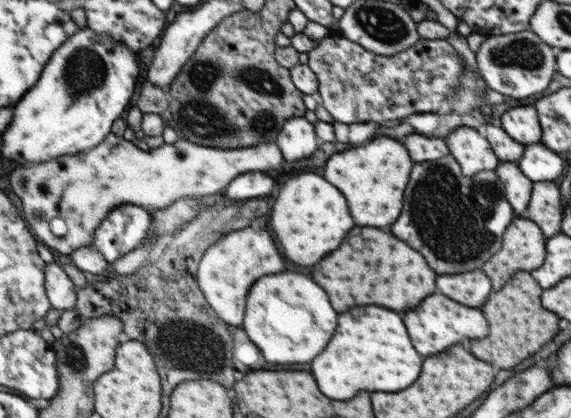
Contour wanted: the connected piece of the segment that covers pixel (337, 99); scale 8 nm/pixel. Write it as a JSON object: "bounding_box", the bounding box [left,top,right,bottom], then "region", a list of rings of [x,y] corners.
{"bounding_box":[308,33,464,127],"region":[[[331,33],[322,39],[316,48],[308,51],[311,71],[319,81],[322,105],[335,121],[340,123],[372,123],[378,127],[381,121],[402,119],[412,113],[441,113],[446,110],[446,101],[453,96],[464,75],[464,62],[454,47],[444,39],[420,39],[412,47],[396,55],[378,55],[358,43],[349,41],[338,33]]]}

